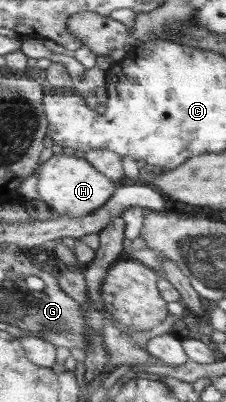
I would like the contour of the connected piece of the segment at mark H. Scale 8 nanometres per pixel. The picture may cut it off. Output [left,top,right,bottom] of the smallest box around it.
[38,153,120,217]

